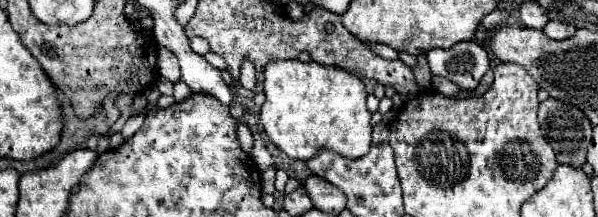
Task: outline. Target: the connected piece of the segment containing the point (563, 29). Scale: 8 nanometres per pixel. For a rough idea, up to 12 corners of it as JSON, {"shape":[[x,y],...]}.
{"shape":[[551,22],[543,28],[549,38],[565,40],[573,36],[573,24]]}

